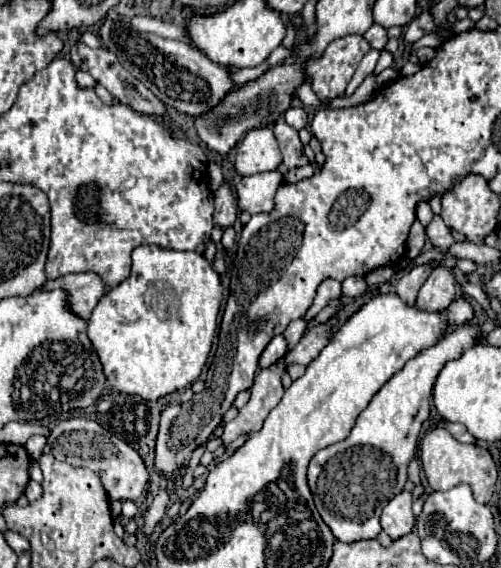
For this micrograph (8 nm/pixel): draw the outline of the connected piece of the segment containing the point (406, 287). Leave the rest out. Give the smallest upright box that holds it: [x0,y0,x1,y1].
[396,265,432,305]

